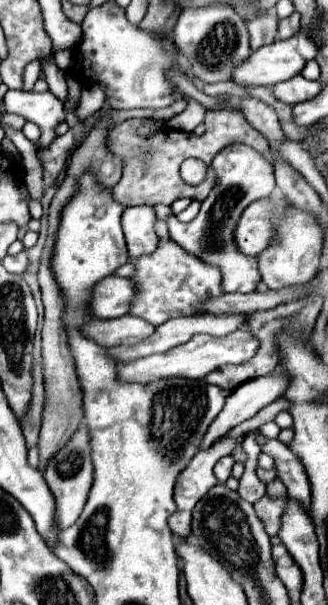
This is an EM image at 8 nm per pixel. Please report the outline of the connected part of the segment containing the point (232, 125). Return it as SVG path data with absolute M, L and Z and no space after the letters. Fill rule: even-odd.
M239 109L207 111L207 121L205 121L207 129L201 137L197 137L195 133L175 131L169 127L161 127L161 131L153 137L139 137L137 127L141 123L145 123L145 121L143 119L129 119L129 121L119 123L117 127L113 127L113 133L109 133L109 137L113 137L113 141L109 141L109 149L117 149L117 153L121 153L121 157L125 157L123 177L113 187L113 195L117 197L117 201L123 207L155 205L155 203L171 205L175 199L181 199L181 197L203 201L207 197L207 193L211 191L211 187L215 185L215 171L211 167L211 161L225 145L229 145L233 141L245 141L247 145L257 147L257 151L265 153L273 161L273 155L269 153L269 145L267 145L265 137L261 137L261 133L257 133L245 121L245 117ZM189 157L207 163L207 177L199 185L189 185L179 175L179 163L183 163Z

